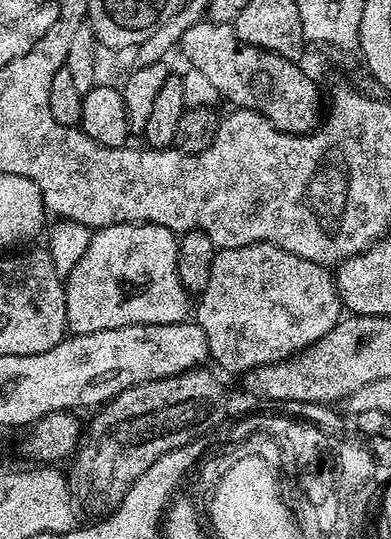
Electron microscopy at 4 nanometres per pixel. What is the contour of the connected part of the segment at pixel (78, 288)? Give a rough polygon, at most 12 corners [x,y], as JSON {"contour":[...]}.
{"contour":[[97,229],[64,283],[92,334],[192,312],[178,236]]}

